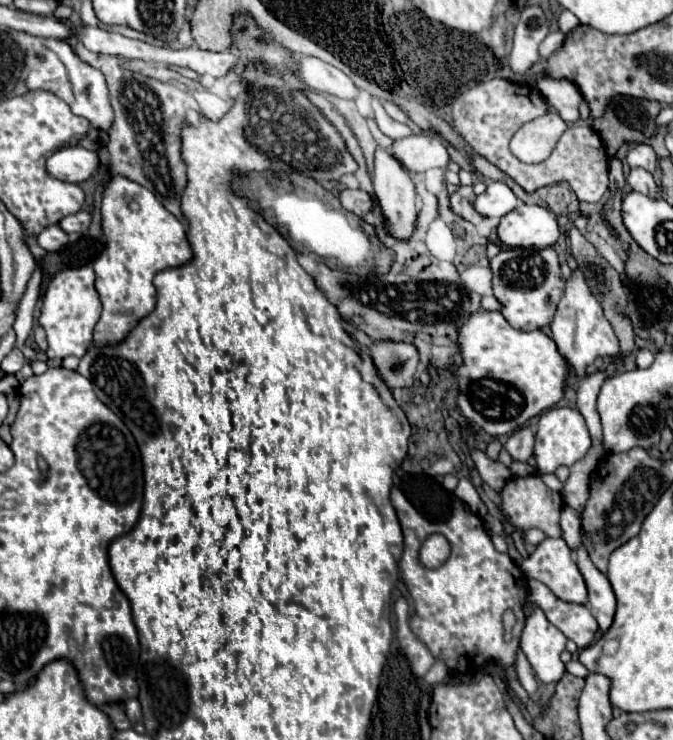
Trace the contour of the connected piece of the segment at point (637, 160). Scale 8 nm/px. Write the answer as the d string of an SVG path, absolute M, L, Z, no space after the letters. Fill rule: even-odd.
M643 143L643 145L633 145L633 147L629 149L627 163L629 163L631 169L641 167L641 169L653 173L655 167L657 167L657 157L655 157L655 151L653 151L649 145Z

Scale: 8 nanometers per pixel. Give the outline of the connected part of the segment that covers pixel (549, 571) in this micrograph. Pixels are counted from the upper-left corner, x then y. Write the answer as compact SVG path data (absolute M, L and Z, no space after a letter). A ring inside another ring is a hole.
M545 539L521 563L521 571L545 583L559 599L569 603L585 603L587 587L581 571L577 569L571 549L563 539Z

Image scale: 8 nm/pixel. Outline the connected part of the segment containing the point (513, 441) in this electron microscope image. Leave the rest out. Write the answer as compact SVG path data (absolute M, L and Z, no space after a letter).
M519 429L507 439L505 449L511 453L515 461L527 461L533 455L533 445L535 445L535 433L531 429Z

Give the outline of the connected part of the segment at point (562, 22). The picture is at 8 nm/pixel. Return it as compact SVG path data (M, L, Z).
M563 11L559 15L559 19L557 19L557 25L559 25L559 31L569 33L569 31L573 31L579 25L579 19L571 11Z

